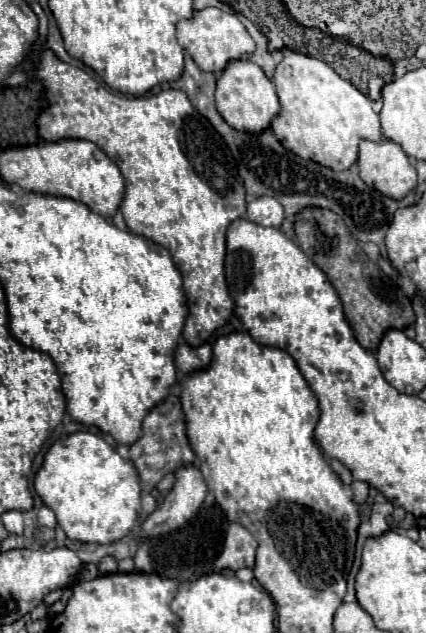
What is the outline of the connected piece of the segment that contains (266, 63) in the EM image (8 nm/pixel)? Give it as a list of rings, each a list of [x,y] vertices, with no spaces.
[[[240,16],[240,20],[242,20],[242,24],[246,26],[246,30],[252,34],[252,38],[256,42],[256,52],[254,52],[254,56],[250,56],[250,60],[254,64],[258,64],[268,78],[272,78],[274,76],[274,70],[276,70],[276,62],[274,62],[272,54],[268,52],[268,38],[248,18]]]

